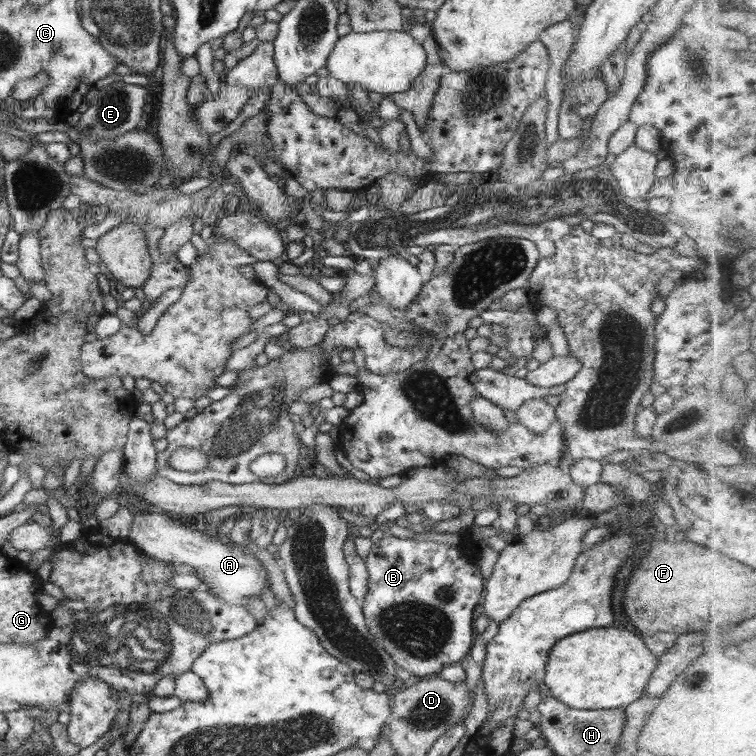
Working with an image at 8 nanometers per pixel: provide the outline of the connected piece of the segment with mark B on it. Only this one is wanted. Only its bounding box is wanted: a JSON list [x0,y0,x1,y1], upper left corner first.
[363,530,484,679]

